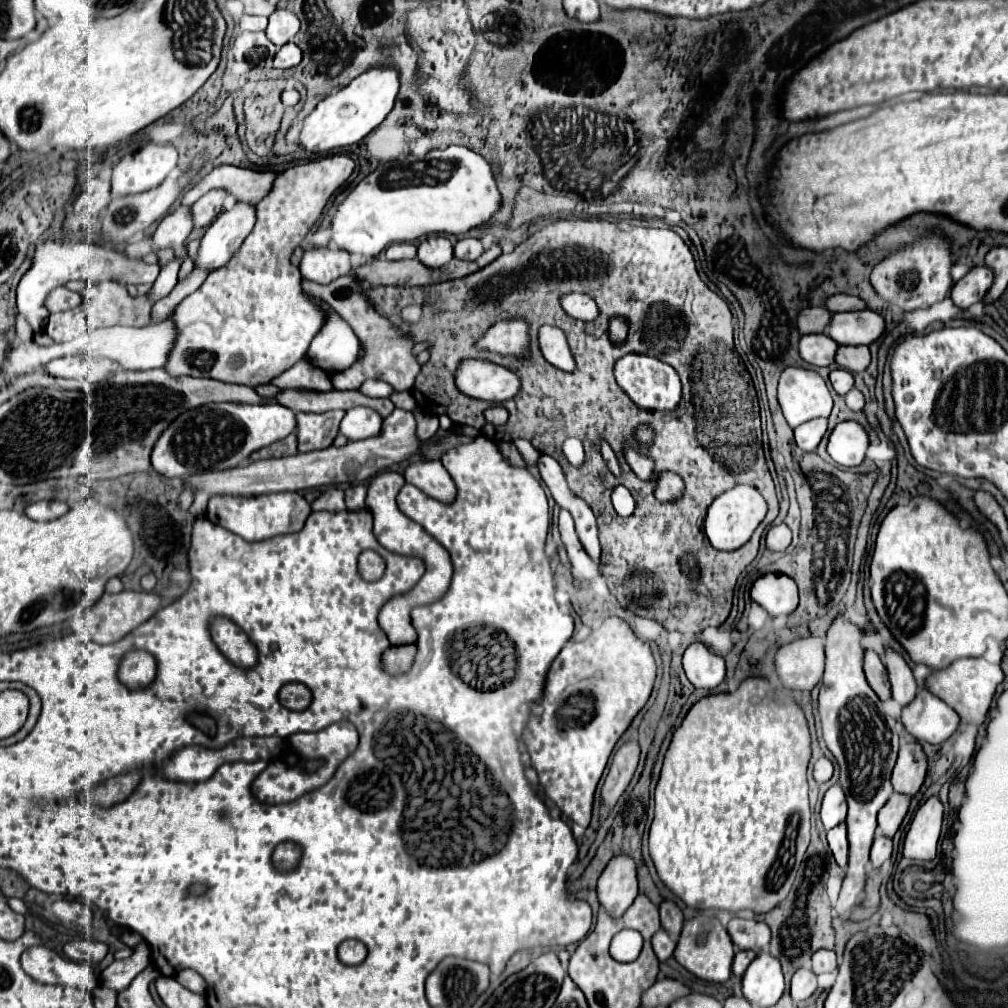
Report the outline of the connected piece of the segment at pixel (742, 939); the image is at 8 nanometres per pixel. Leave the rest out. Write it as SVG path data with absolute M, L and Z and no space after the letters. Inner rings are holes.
M735 916L735 918L731 918L727 930L729 930L733 944L739 950L761 952L769 946L769 940L771 940L769 926L759 920L745 920L745 918Z

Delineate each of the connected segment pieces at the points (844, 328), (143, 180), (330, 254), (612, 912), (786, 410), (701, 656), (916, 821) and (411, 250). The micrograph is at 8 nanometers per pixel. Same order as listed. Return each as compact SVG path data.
M857 310L857 312L843 312L833 314L829 320L829 326L825 328L825 334L829 334L837 344L871 344L881 336L885 328L885 322L879 314L871 310Z
M147 144L135 154L127 154L113 168L111 194L131 196L157 188L165 176L177 166L177 150L173 146Z
M329 248L309 250L303 254L299 270L305 280L317 284L331 284L333 280L351 272L349 254L343 250L329 250Z
M629 856L613 858L597 882L597 900L611 918L621 918L637 898L637 872Z
M807 368L783 370L779 380L779 404L791 428L813 418L827 418L833 408L825 380Z
M691 644L685 650L683 668L689 682L701 690L713 690L725 678L725 660L711 654L705 644Z
M937 796L929 798L913 816L903 844L903 856L917 866L929 864L937 856L937 842L943 822L943 804Z
M395 242L387 248L385 258L387 260L405 260L405 258L415 258L415 254L417 254L415 242Z

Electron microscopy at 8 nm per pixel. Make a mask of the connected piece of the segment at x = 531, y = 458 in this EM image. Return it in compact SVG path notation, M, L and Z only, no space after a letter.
M517 440L517 442L515 442L515 446L517 446L517 450L521 452L521 456L527 460L526 463L530 467L536 465L541 453L537 451L532 444L529 444L527 440Z

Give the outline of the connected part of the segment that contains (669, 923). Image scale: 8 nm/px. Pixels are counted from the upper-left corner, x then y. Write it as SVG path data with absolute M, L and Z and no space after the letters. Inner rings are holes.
M663 902L659 912L661 912L661 926L663 926L663 930L671 936L671 940L679 940L679 934L681 934L683 922L685 922L681 910L673 902Z

